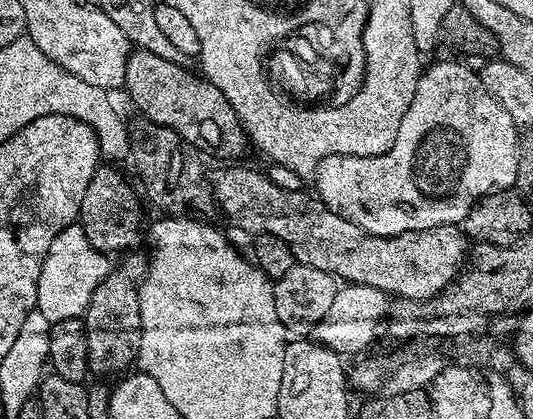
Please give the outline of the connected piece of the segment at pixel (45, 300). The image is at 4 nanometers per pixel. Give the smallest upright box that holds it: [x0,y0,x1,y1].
[37,224,112,324]

